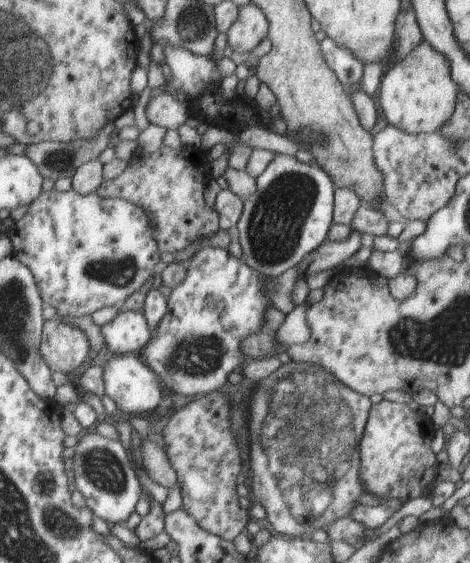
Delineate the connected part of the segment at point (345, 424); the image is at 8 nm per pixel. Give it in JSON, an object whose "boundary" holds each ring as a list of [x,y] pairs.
{"boundary":[[[276,355],[255,359],[241,371],[243,378],[256,383],[248,400],[245,400],[247,418],[251,418],[247,424],[253,428],[255,436],[248,456],[250,497],[263,506],[267,520],[283,536],[297,534],[308,537],[316,529],[329,528],[333,520],[349,516],[349,510],[365,494],[365,486],[359,478],[361,438],[372,403],[368,396],[351,390],[337,376],[329,376],[329,373],[321,372],[320,366],[301,365],[294,361],[284,368]]]}

